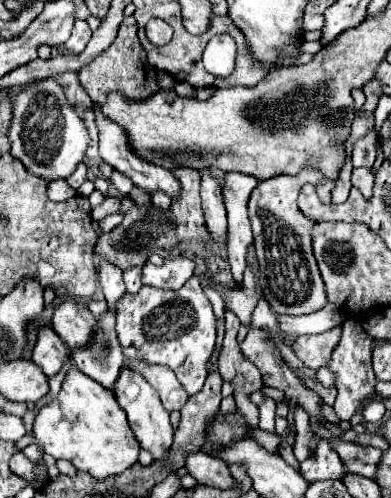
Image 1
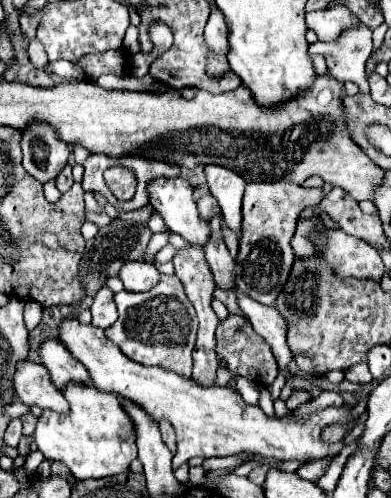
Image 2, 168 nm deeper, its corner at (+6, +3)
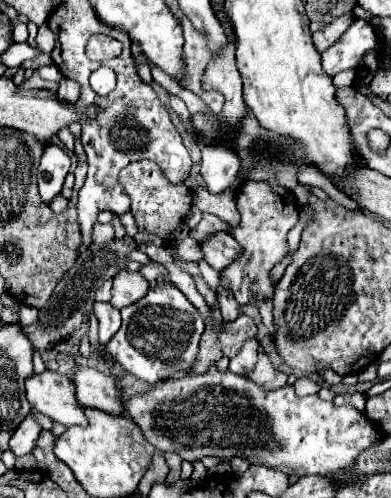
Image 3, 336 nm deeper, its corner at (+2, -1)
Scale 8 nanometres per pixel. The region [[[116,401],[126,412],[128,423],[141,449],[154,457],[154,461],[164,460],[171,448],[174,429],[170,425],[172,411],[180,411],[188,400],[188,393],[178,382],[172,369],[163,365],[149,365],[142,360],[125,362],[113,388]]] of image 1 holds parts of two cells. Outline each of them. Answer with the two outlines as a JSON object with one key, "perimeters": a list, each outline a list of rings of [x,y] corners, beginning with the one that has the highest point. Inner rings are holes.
{"perimeters":[[[[127,360],[125,366],[143,375],[150,386],[156,390],[162,406],[169,413],[180,411],[188,400],[188,393],[180,385],[172,369],[163,365],[149,365],[142,360]]],[[[123,366],[118,379],[116,379],[113,392],[116,396],[116,401],[126,412],[128,423],[141,449],[149,451],[154,457],[154,461],[164,460],[171,448],[175,431],[170,425],[171,413],[162,406],[160,396],[156,393],[156,390],[153,386],[150,386],[150,383],[143,375],[135,372],[132,368]]]]}

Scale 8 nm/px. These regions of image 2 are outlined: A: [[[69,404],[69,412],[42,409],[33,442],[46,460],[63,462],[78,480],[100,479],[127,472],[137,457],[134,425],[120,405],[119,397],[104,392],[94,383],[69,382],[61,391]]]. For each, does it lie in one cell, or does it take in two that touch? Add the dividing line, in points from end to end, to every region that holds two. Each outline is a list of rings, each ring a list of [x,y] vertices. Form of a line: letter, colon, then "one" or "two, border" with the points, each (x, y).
A: one

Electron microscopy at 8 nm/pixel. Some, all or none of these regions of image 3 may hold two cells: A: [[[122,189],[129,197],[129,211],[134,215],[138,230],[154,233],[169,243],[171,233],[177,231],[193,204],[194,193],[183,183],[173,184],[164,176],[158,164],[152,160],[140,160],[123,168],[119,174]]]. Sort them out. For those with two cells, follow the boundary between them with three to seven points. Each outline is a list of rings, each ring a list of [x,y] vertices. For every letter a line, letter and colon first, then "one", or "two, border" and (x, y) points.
A: one

